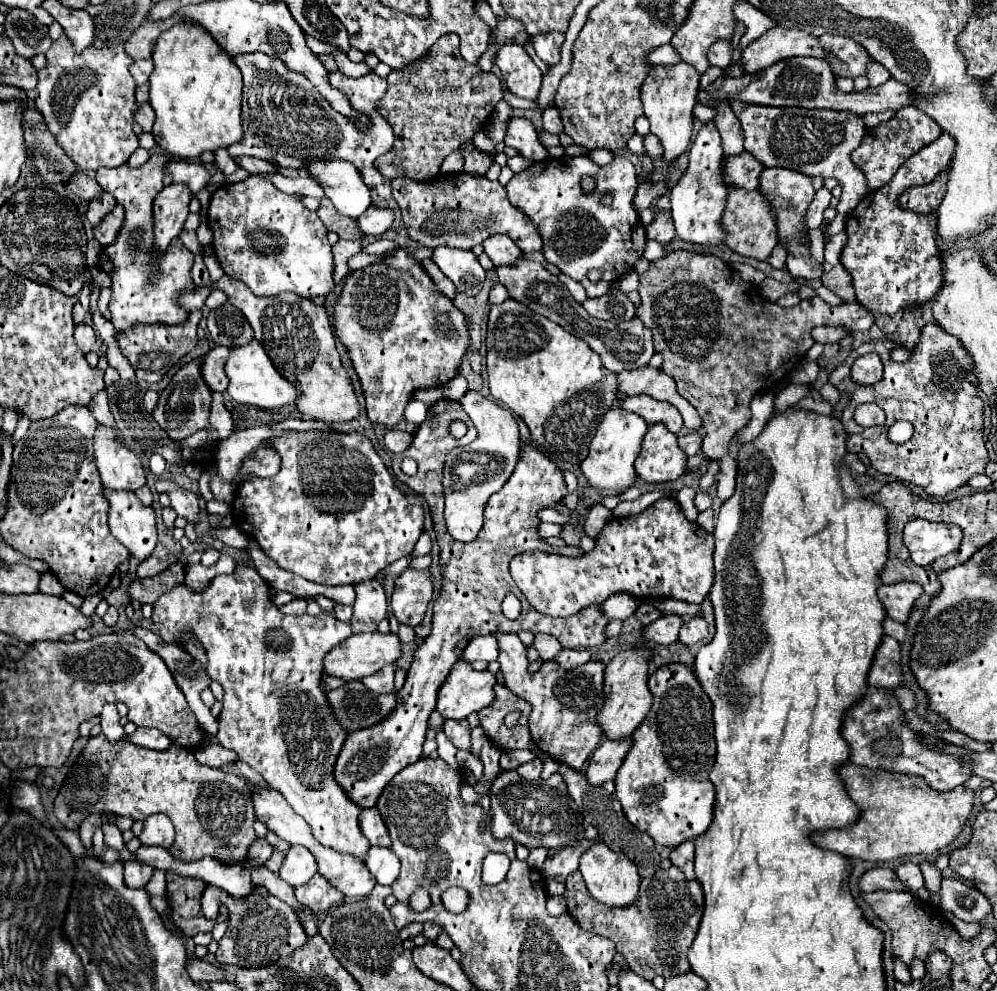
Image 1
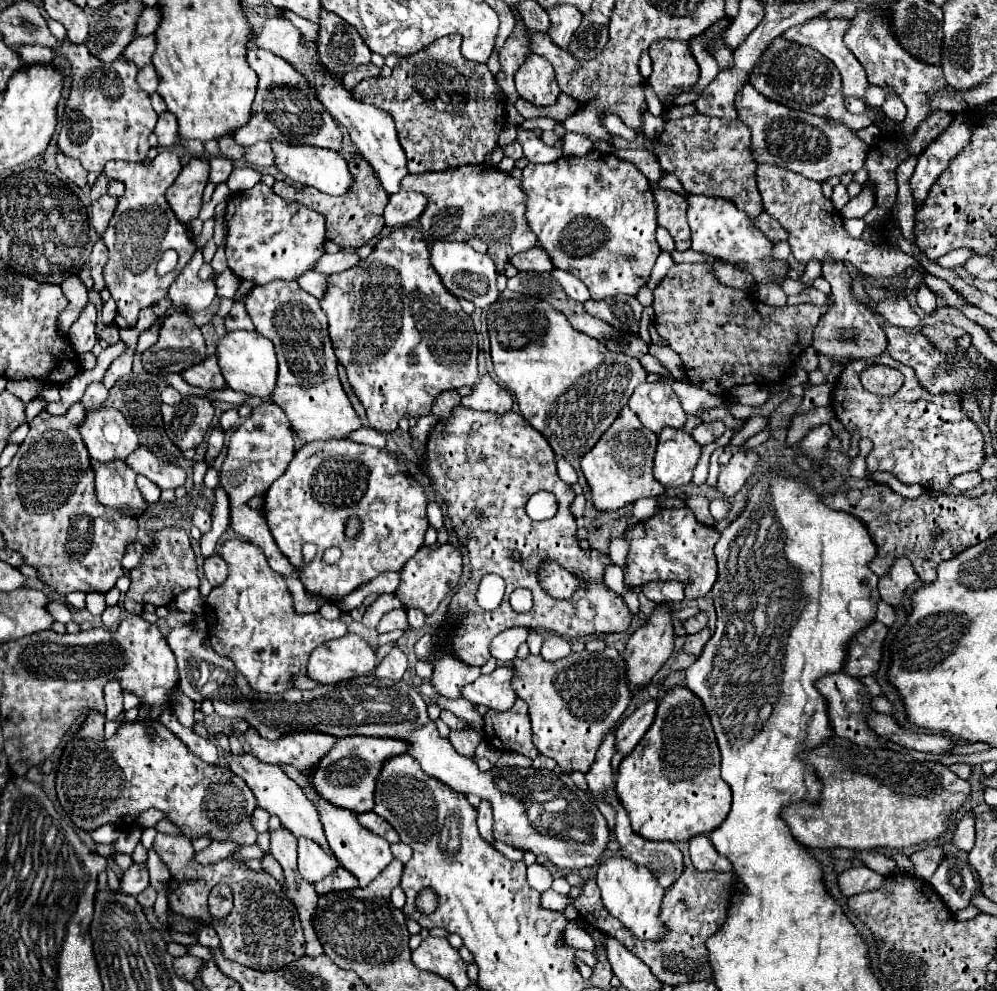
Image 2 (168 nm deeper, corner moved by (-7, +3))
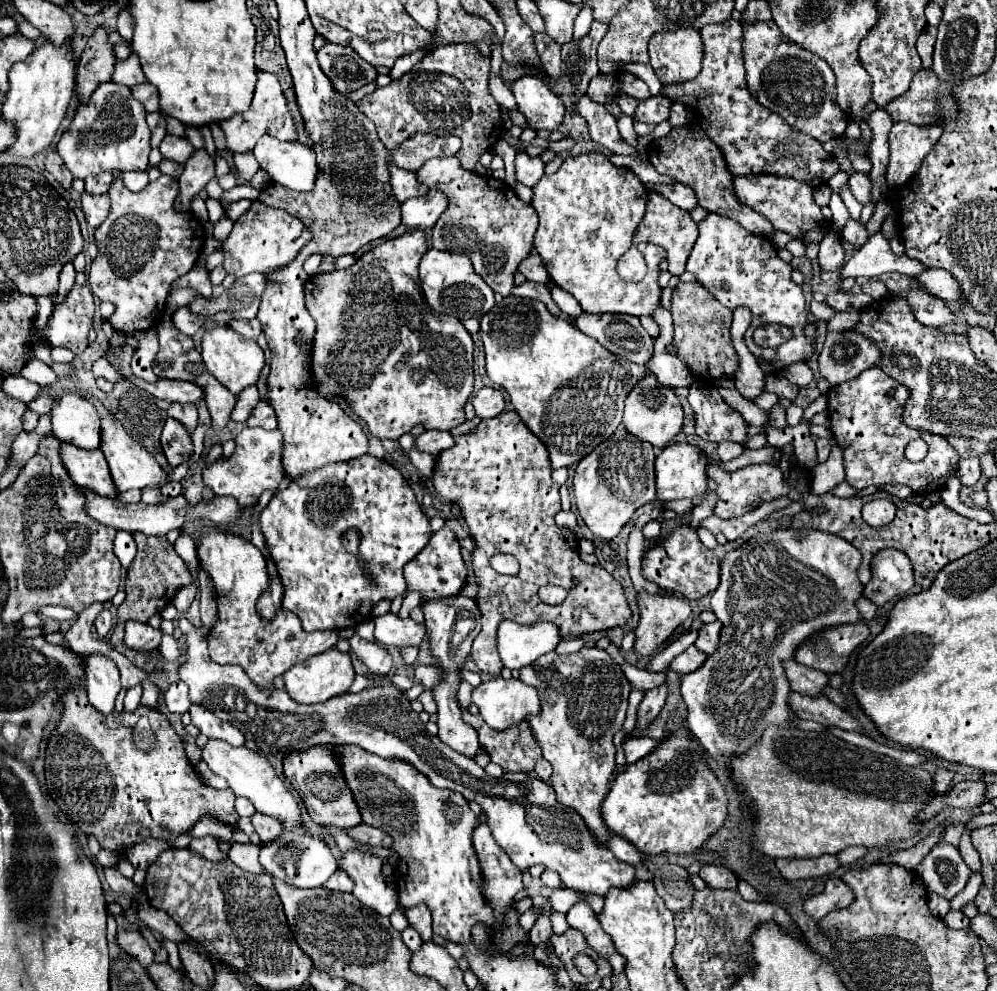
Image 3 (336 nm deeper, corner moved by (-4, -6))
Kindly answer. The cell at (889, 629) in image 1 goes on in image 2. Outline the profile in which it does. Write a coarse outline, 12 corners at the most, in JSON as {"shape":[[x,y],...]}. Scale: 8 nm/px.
{"shape":[[878,601],[876,619],[892,625],[896,615],[890,605]]}

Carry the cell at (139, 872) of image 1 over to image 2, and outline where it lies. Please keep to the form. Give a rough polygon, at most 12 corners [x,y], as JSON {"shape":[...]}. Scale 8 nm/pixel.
{"shape":[[130,865],[120,879],[120,891],[136,897],[148,887],[146,865]]}

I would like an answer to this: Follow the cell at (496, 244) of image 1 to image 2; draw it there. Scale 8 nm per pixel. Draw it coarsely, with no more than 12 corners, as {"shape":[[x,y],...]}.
{"shape":[[542,247],[516,253],[510,263],[518,271],[552,271]]}

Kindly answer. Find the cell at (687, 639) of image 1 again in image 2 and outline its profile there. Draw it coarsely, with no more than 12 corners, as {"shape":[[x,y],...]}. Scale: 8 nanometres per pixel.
{"shape":[[710,629],[688,635],[684,651],[688,655],[700,655],[706,641],[712,635]]}

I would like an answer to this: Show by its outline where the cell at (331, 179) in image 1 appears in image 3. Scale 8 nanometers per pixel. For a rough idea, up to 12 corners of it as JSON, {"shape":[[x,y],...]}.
{"shape":[[261,136],[253,154],[273,182],[315,188],[309,146]]}

